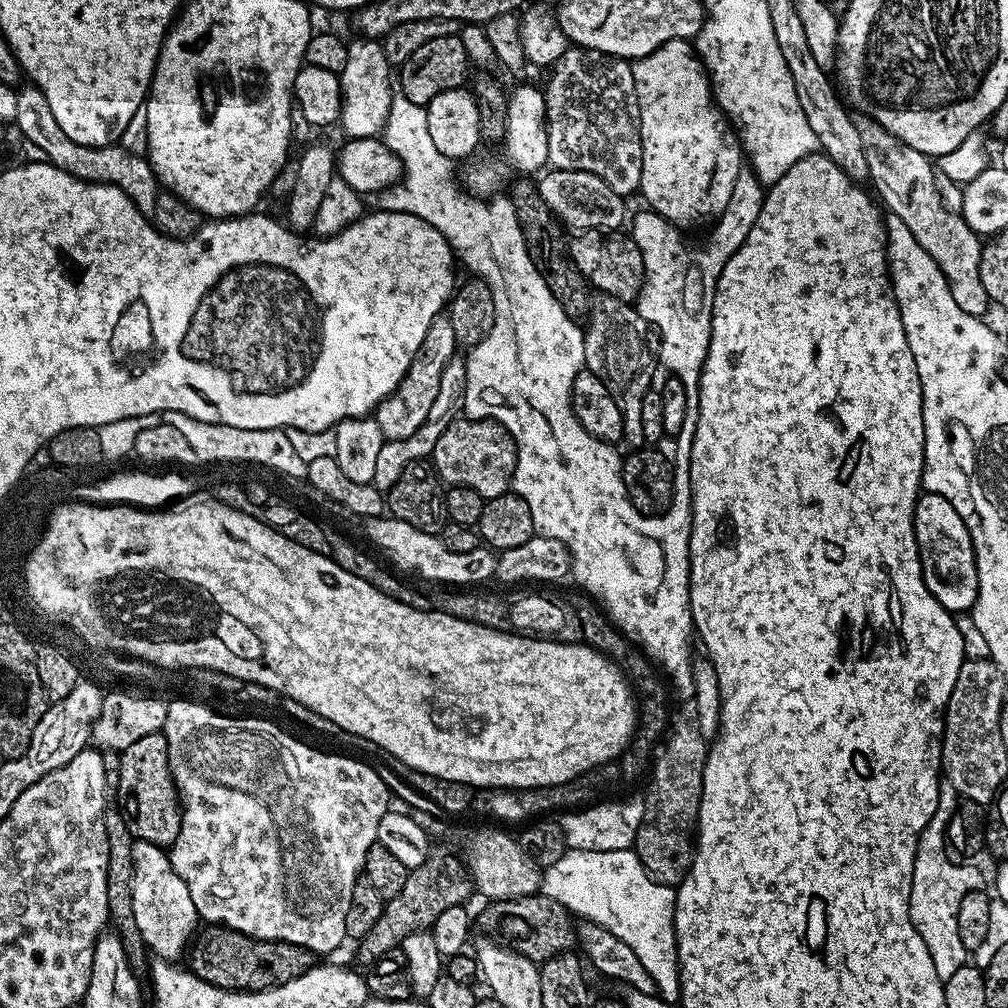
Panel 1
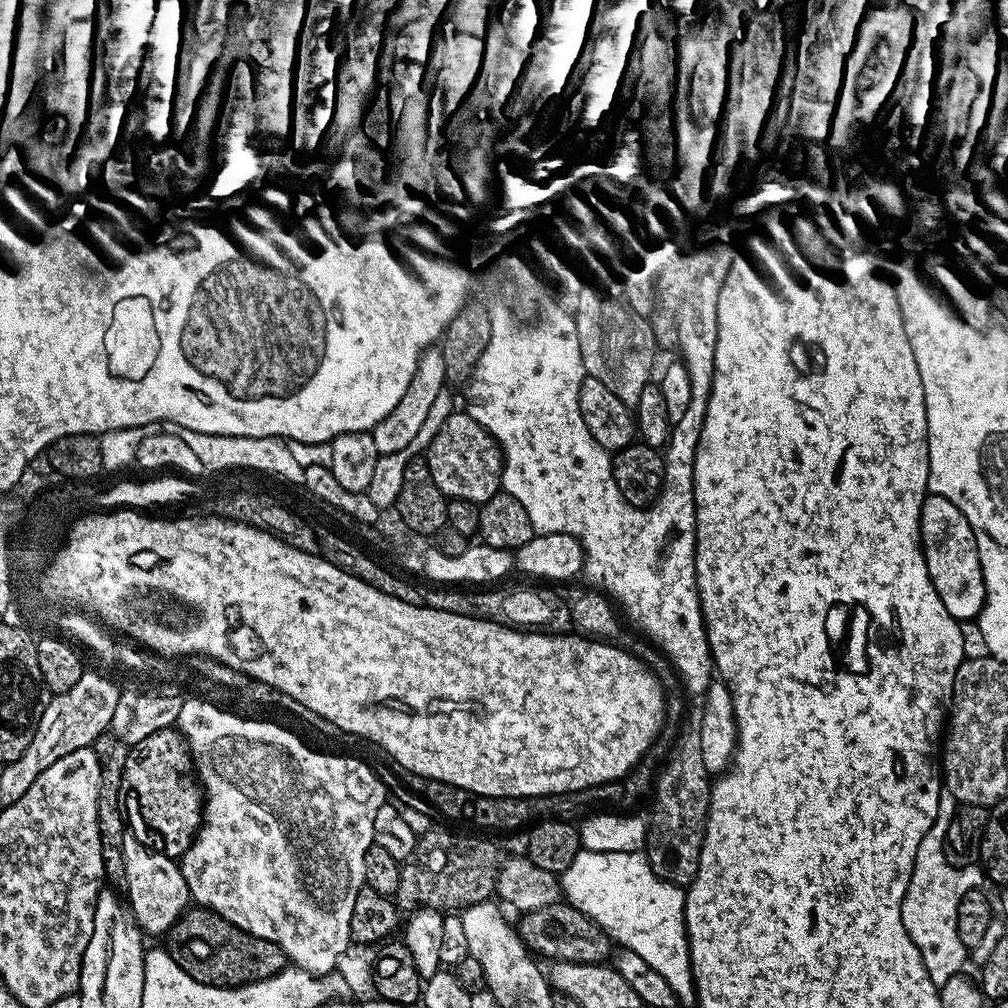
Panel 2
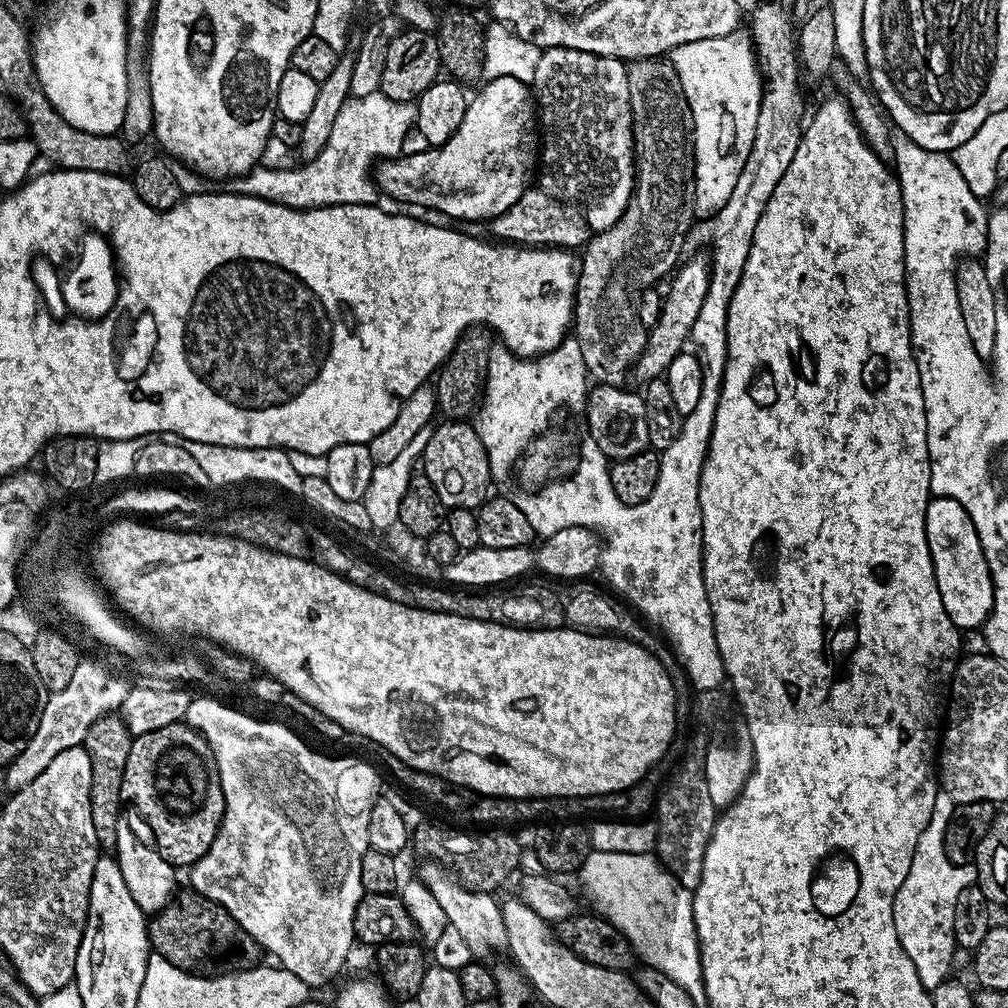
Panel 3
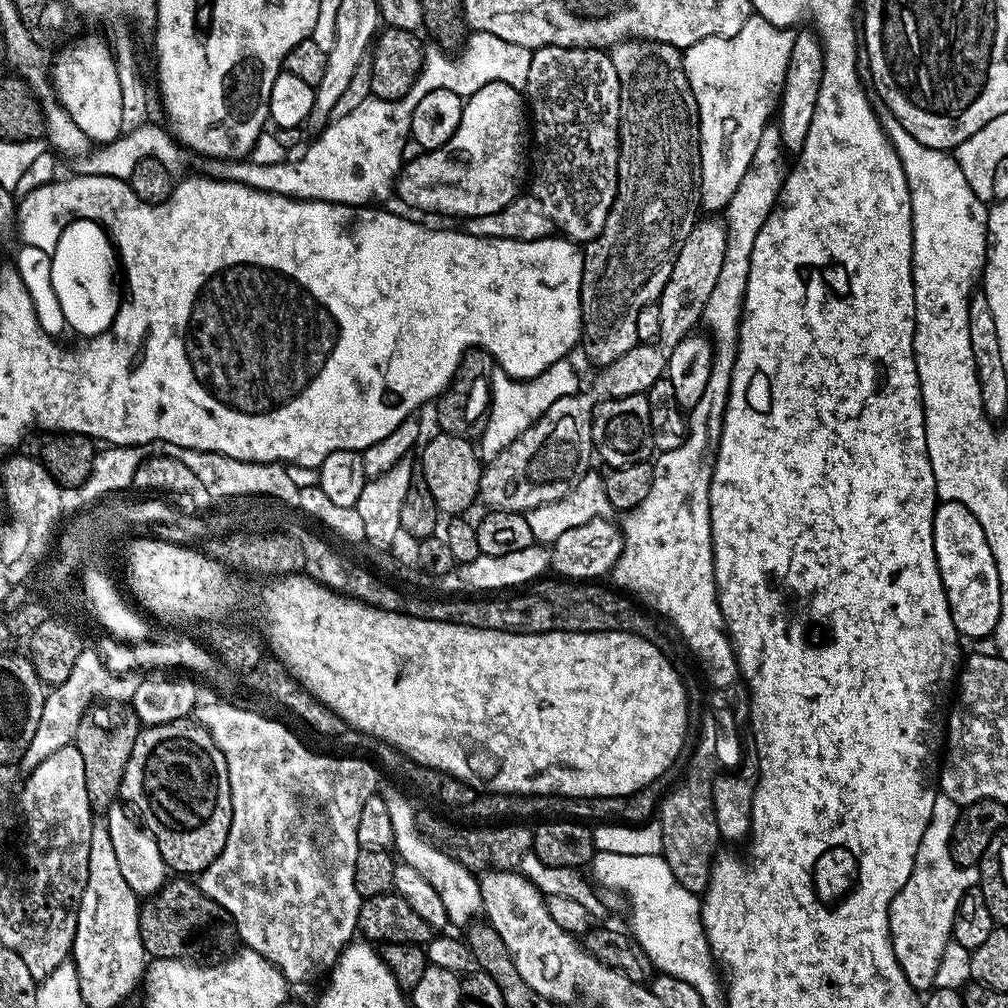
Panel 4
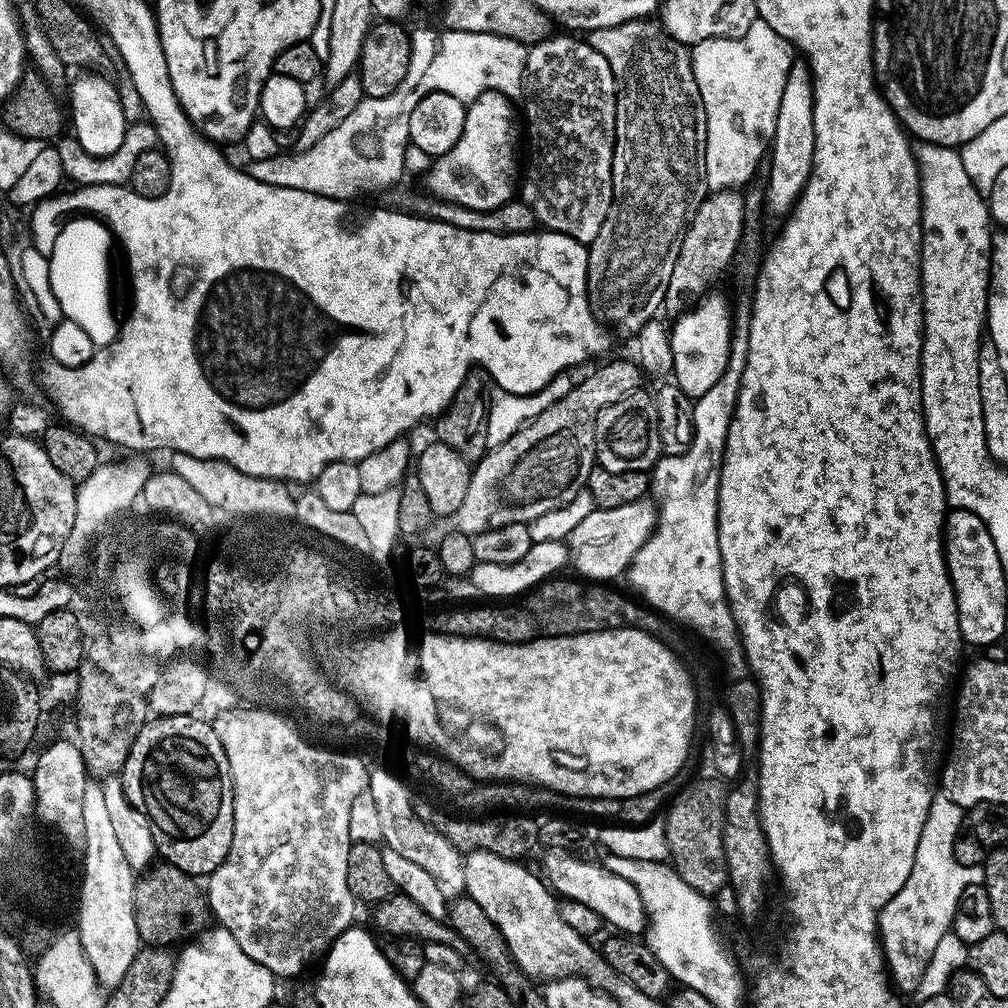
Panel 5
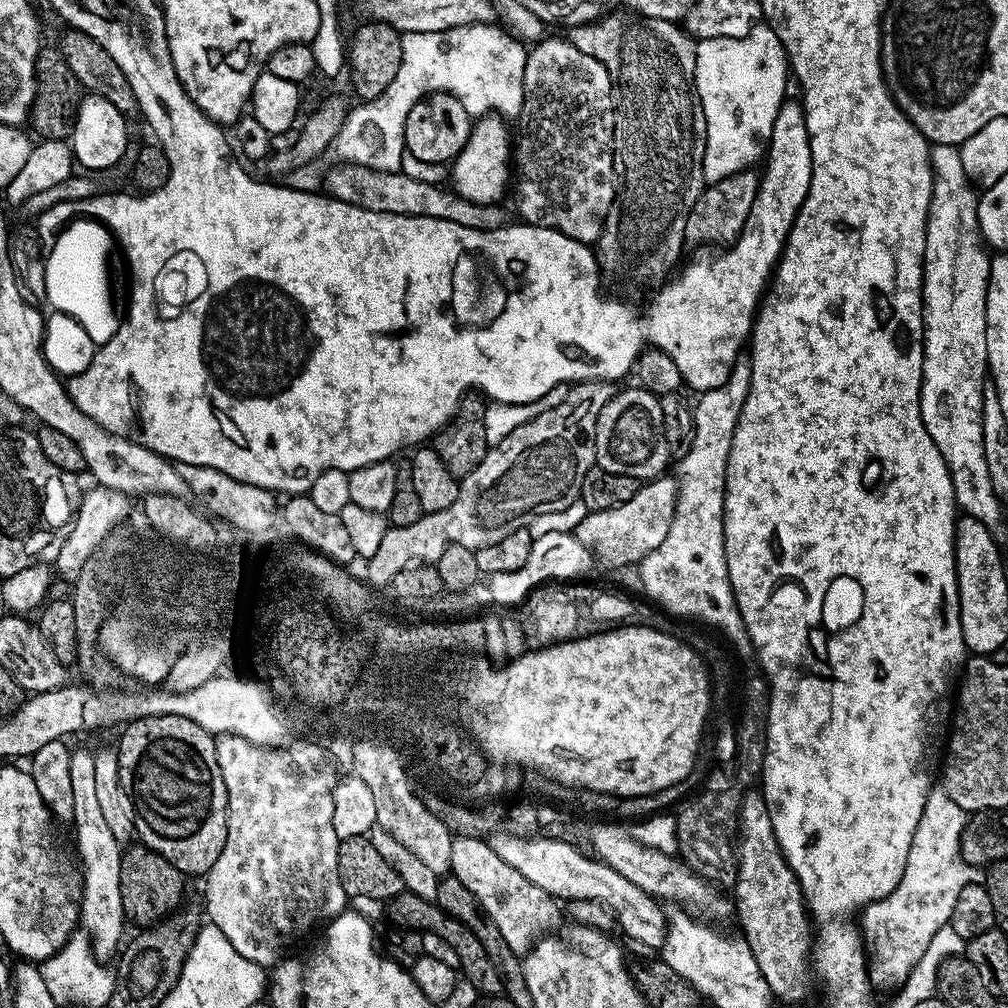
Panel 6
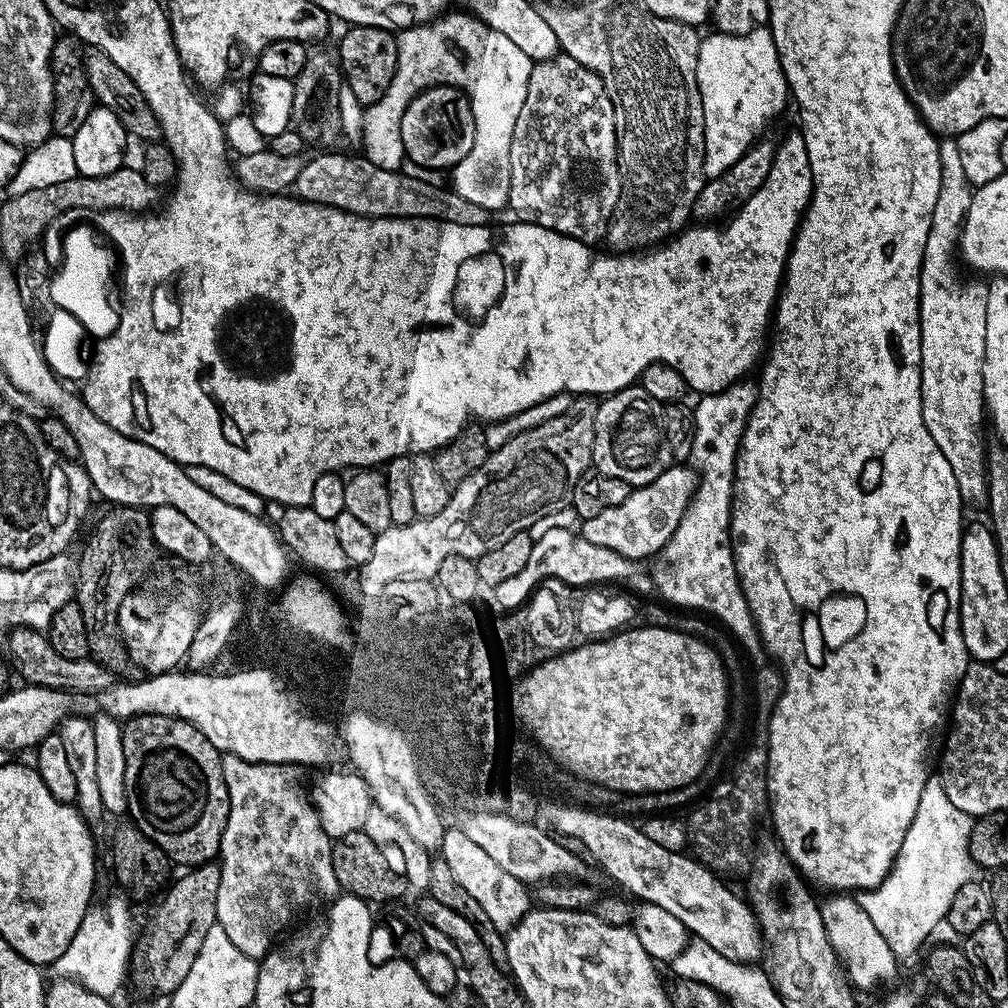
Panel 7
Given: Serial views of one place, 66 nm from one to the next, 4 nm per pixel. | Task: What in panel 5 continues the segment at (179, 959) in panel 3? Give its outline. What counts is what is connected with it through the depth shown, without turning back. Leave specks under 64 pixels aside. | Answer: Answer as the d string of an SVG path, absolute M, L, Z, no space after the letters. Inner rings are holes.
M167 862L153 863L151 867L149 867L147 871L145 871L143 875L141 875L139 879L137 879L136 889L134 890L134 922L138 926L138 934L140 935L140 939L141 941L143 941L145 945L172 946L172 943L174 943L175 940L182 940L181 942L187 941L189 938L192 938L192 937L187 938L187 936L192 936L195 934L195 932L196 936L197 934L203 933L205 929L209 927L210 922L208 922L208 920L210 921L210 909L208 907L208 901L206 899L205 893L202 891L201 885L199 888L199 886L196 884L199 883L197 883L197 881L193 879L193 877L188 876L182 870L178 870L178 866L174 866L173 864L169 864Z

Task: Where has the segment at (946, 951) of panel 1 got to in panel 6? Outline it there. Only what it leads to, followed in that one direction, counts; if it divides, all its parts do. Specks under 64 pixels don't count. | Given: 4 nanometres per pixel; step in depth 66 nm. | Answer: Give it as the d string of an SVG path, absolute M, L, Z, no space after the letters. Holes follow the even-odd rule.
M933 787L922 810L922 822L918 822L918 830L914 830L914 842L898 886L894 886L888 896L868 904L862 910L865 915L863 933L872 938L876 950L876 961L873 959L868 969L873 989L900 989L921 961L934 934L950 923L954 901L958 899L962 886L985 883L985 869L966 863L960 853L965 819L964 808L958 806L958 802L954 802L943 787Z

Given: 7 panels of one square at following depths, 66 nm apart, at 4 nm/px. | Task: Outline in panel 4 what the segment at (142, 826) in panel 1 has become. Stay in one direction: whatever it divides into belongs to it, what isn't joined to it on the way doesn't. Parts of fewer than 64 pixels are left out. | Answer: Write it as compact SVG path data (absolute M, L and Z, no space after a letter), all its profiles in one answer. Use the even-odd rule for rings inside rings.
M195 719L141 727L138 742L134 742L134 751L130 753L130 762L126 762L126 774L122 774L119 799L134 809L141 825L148 829L154 842L158 842L164 863L173 873L205 872L210 862L222 854L222 846L226 846L232 817L226 758L222 750L218 750L214 738L210 738L210 734Z

